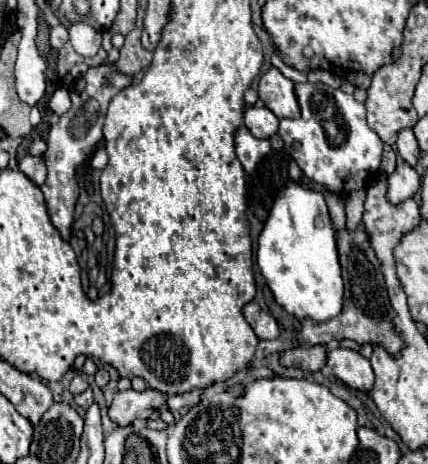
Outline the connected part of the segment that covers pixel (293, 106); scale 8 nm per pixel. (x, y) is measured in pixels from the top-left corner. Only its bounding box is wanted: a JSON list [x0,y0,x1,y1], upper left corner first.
[258,66,300,118]

